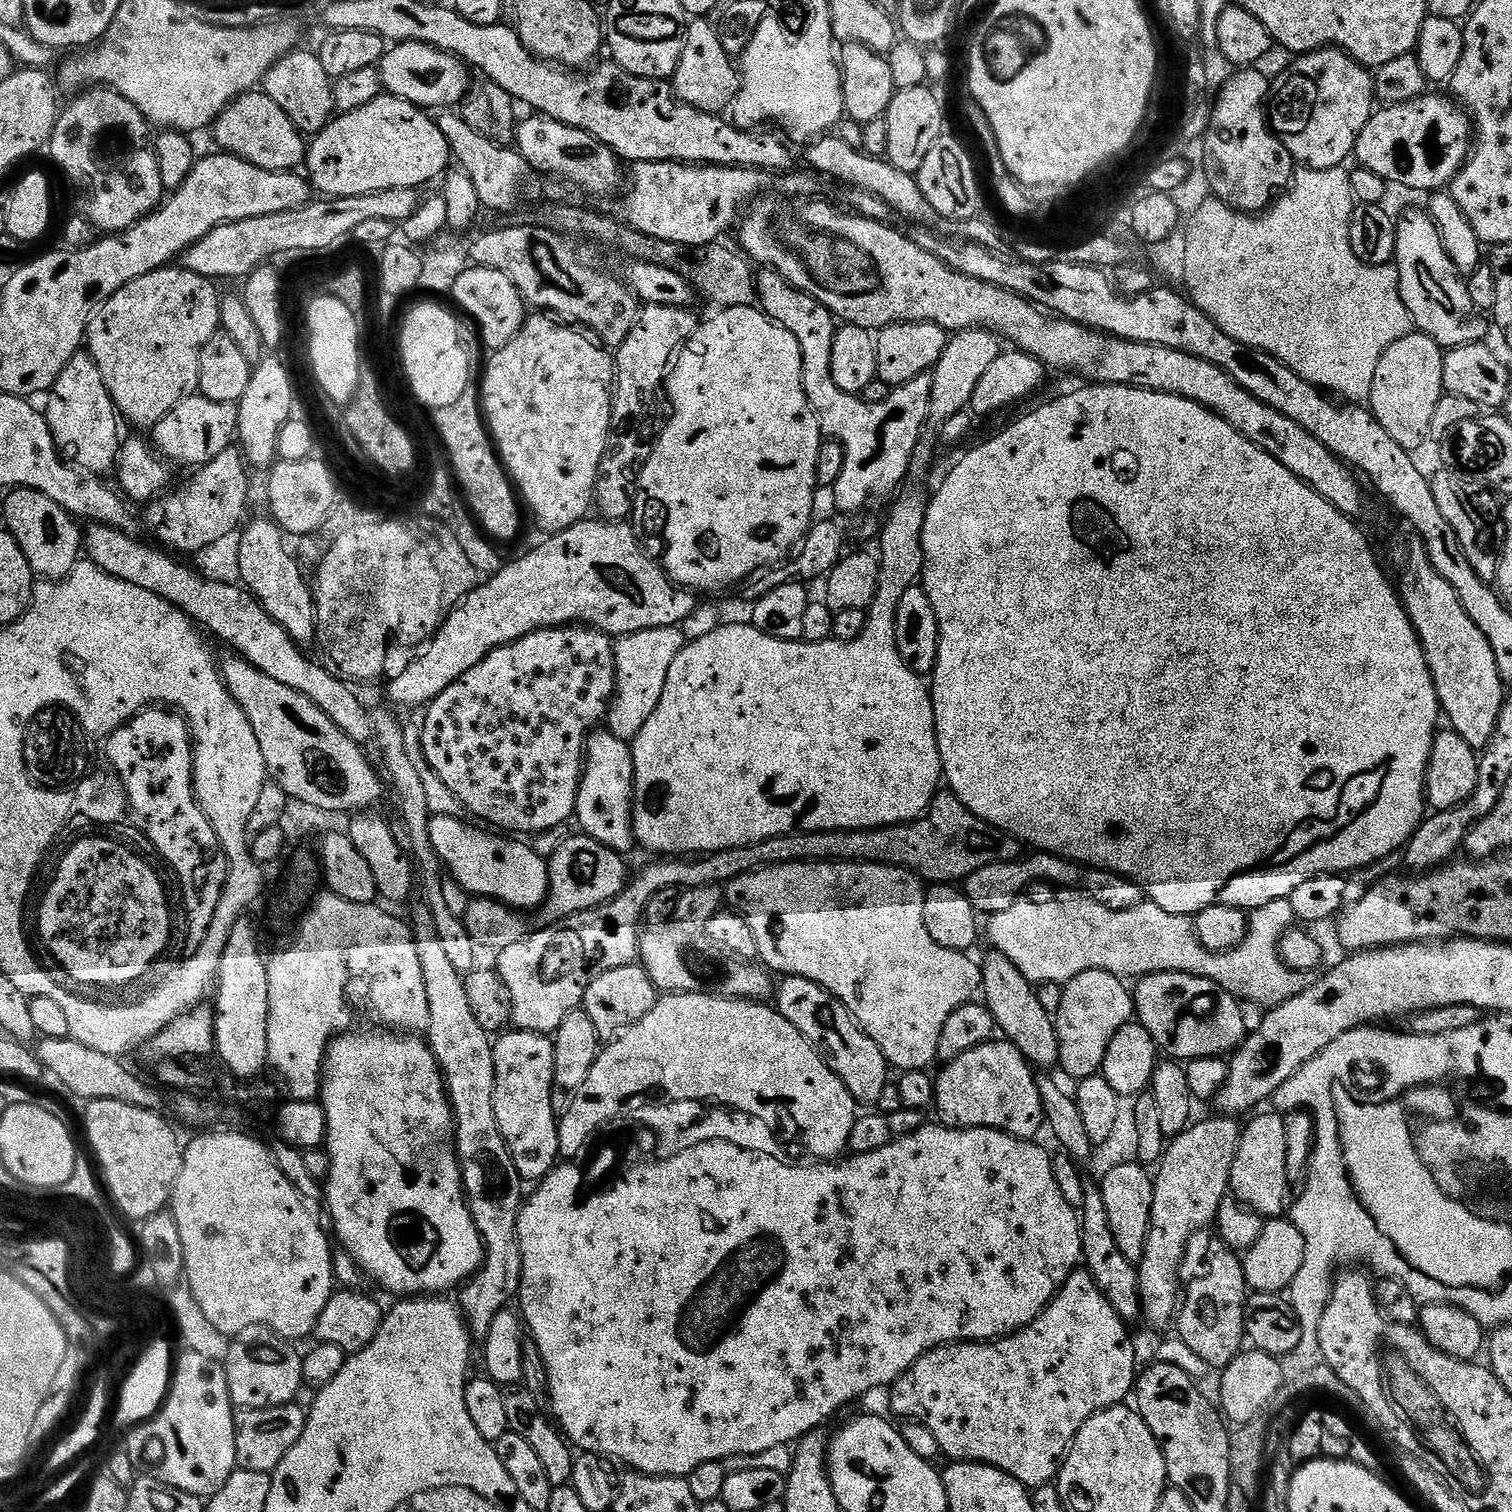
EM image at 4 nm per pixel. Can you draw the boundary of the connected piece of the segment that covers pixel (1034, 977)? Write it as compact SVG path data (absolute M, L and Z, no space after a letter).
M1025 898L1016 900L1014 906L987 917L986 936L988 932L991 947L1009 959L1014 966L1018 966L1023 976L1036 986L1065 985L1086 970L1106 970L1121 978L1129 978L1128 976L1143 978L1151 976L1153 972L1185 972L1191 976L1213 980L1231 996L1244 1002L1249 1000L1252 1004L1260 1004L1262 1008L1271 1010L1303 992L1310 983L1308 972L1289 968L1281 958L1281 938L1289 931L1295 919L1293 906L1288 899L1276 899L1274 902L1268 902L1266 906L1251 909L1247 936L1243 943L1228 952L1211 952L1209 948L1202 946L1202 942L1196 937L1195 923L1189 917L1166 914L1166 910L1162 910L1154 903L1145 902L1130 910L1106 910L1106 906L1098 906L1098 902L1087 898L1079 899L1068 900L1065 904L1056 899L1042 905Z

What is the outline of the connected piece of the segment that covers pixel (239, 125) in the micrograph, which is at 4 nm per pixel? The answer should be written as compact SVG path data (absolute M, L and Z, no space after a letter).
M263 90L246 92L237 100L232 101L228 105L228 109L216 119L210 135L216 139L216 144L220 147L217 149L223 150L227 155L242 158L262 170L291 172L299 169L306 160L305 137L302 135L300 129L294 126L294 122L290 122L290 118L282 110L282 106L278 106L278 102L274 102L274 98L267 96Z

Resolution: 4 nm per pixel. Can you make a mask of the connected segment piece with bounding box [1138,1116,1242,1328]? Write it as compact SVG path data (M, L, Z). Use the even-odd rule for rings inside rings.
M1213 1116L1208 1120L1195 1121L1183 1132L1171 1139L1159 1160L1154 1172L1154 1206L1152 1207L1152 1229L1144 1247L1144 1259L1139 1261L1140 1274L1140 1311L1143 1323L1164 1328L1173 1323L1178 1312L1178 1301L1182 1296L1182 1284L1176 1277L1176 1263L1184 1256L1188 1243L1195 1232L1211 1225L1218 1214L1218 1206L1230 1192L1230 1174L1234 1166L1237 1146L1240 1144L1241 1125L1233 1117Z

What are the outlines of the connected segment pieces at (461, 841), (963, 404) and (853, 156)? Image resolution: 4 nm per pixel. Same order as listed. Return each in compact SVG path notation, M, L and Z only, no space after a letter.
M456 814L433 815L429 821L430 840L447 875L452 875L469 892L469 897L497 900L515 910L539 909L548 897L548 860L540 857L531 843L485 830L459 818Z
M969 328L966 332L955 333L949 339L942 358L931 371L929 421L943 422L946 418L954 418L954 414L965 411L972 403L974 386L978 386L982 374L986 374L986 370L994 363L994 358L1000 356L1001 351L1002 340L995 332L983 328Z
M825 134L819 138L813 139L812 144L805 150L804 156L808 159L808 164L813 168L813 173L821 172L824 176L829 176L832 180L841 180L844 184L853 184L853 189L869 192L882 202L893 213L900 216L909 216L912 220L920 220L921 225L931 225L934 220L934 213L930 202L926 202L926 194L922 194L920 184L916 181L913 173L906 170L898 170L887 158L879 156L868 156L860 148L855 148L846 143L839 134Z

